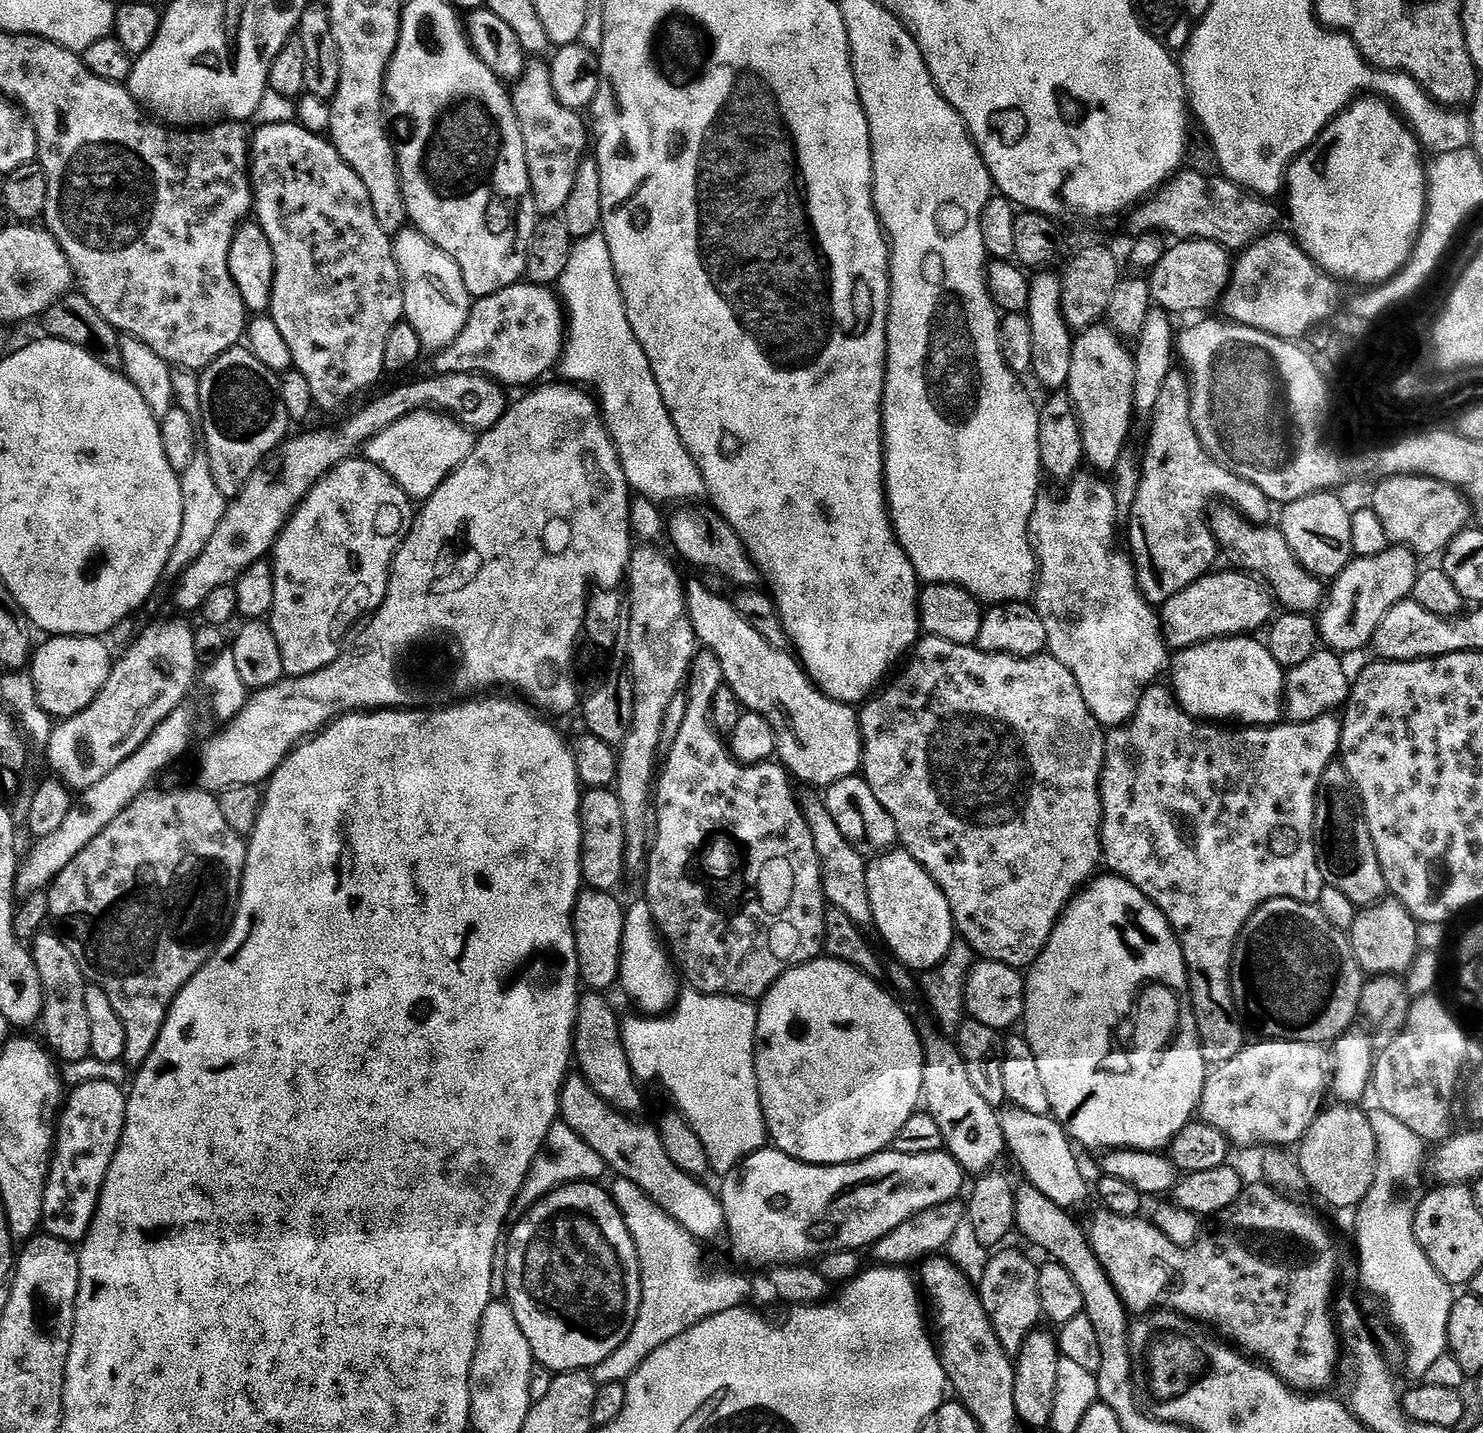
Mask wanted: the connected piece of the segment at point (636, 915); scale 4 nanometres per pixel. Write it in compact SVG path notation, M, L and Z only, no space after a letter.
M640 898L637 904L629 903L624 913L619 987L624 987L625 994L641 1008L637 1008L641 1013L664 1014L677 1003L682 991L682 984L679 983L681 981L674 961L656 926L656 919L647 899Z

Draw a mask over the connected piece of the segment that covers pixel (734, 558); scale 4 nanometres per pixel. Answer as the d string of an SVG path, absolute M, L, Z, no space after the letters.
M680 506L672 517L666 520L666 536L672 539L676 552L688 564L704 572L722 574L732 586L752 586L757 583L758 569L752 563L744 543L736 531L724 521L719 512L709 511L708 520L696 506Z

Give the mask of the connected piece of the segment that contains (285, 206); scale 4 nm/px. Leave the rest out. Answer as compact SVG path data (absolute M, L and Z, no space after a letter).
M299 122L278 125L259 125L256 136L250 140L250 175L254 187L254 216L260 229L270 238L270 246L274 250L276 278L272 287L272 306L270 317L277 324L282 337L286 340L293 356L295 371L300 372L310 382L310 394L314 394L314 402L322 413L336 412L343 404L351 402L355 396L372 388L385 375L384 359L386 358L386 341L390 338L390 330L404 320L404 283L400 277L400 267L396 261L396 250L393 237L378 226L378 218L374 218L374 206L370 202L370 194L366 186L362 186L362 178L354 174L354 170L338 154L331 139L321 133L311 132Z

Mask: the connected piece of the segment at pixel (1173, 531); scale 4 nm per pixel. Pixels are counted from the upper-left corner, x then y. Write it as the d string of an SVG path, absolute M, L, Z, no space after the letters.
M1173 370L1166 378L1150 419L1152 429L1148 432L1148 449L1142 455L1140 485L1128 524L1132 524L1128 528L1128 540L1132 543L1130 556L1144 599L1159 606L1213 571L1218 545L1206 519L1208 500L1221 496L1224 499L1221 501L1235 506L1253 524L1263 525L1271 521L1268 519L1273 505L1258 486L1243 480L1231 467L1223 468L1208 457L1209 449L1201 444L1196 433L1194 416L1192 420L1192 392L1179 370Z

